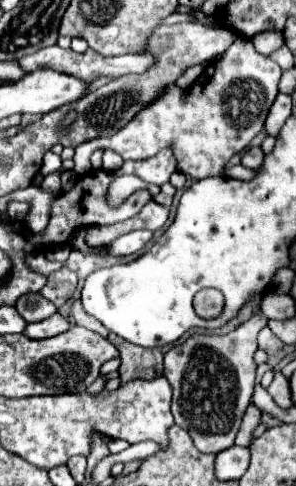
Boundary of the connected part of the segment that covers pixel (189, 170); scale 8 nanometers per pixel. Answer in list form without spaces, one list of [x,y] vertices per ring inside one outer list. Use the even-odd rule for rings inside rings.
[[[240,35],[232,47],[224,51],[224,57],[204,69],[186,99],[182,99],[182,91],[178,87],[170,87],[166,89],[166,95],[146,107],[144,113],[138,113],[138,117],[134,117],[134,121],[130,121],[114,137],[78,145],[74,155],[74,173],[82,175],[90,171],[90,155],[96,149],[112,149],[126,161],[140,161],[154,157],[164,147],[170,147],[180,173],[190,175],[192,179],[222,175],[228,159],[248,147],[248,143],[264,129],[266,115],[278,95],[280,75],[280,65],[274,65],[270,57],[260,55],[252,47],[252,41]]]

